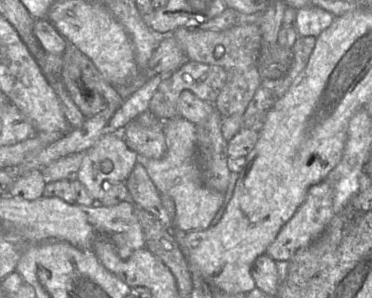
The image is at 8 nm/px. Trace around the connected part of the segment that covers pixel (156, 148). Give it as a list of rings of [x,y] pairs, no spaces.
[[[134,119],[120,131],[120,134],[127,146],[141,159],[159,159],[167,151],[163,127],[144,126]]]

